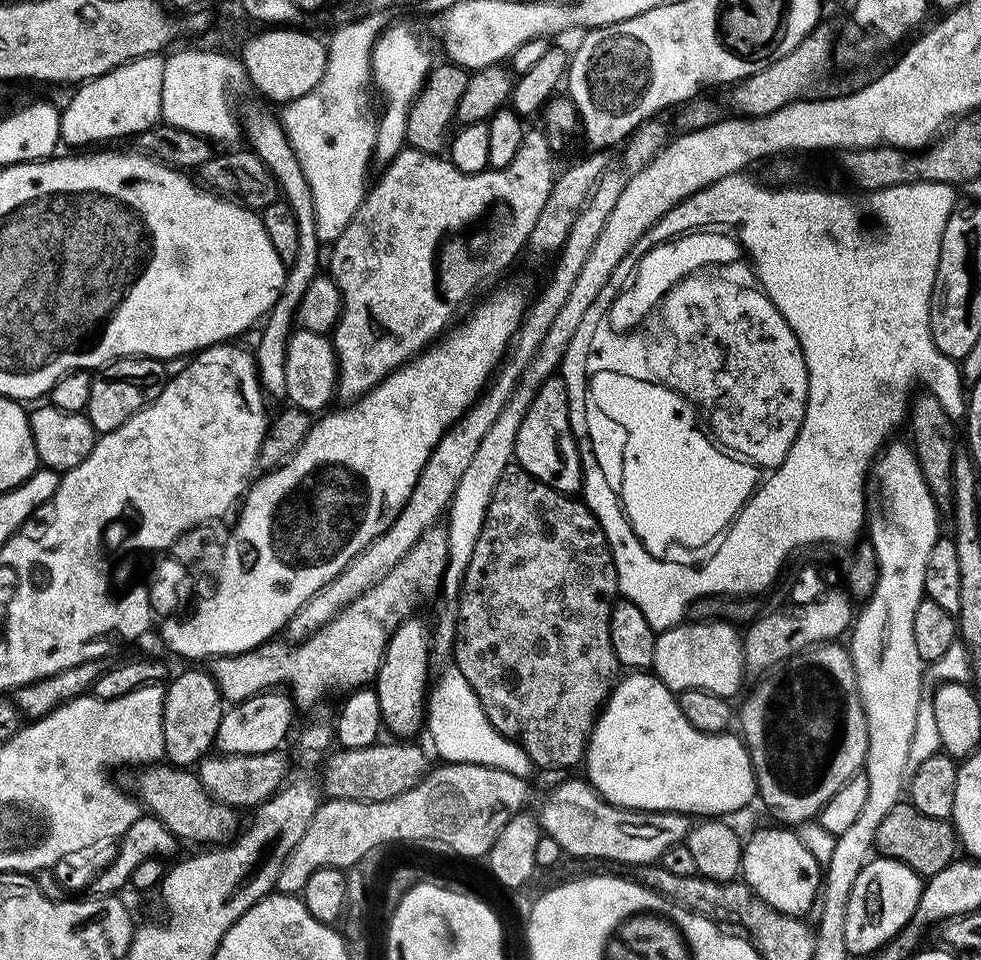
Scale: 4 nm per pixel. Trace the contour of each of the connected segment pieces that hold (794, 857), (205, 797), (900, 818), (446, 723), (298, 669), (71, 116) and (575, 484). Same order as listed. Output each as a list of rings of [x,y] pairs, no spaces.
[[[772,826],[776,828],[760,828],[752,837],[743,841],[744,853],[742,854],[742,866],[740,867],[740,876],[743,883],[749,884],[774,910],[778,910],[787,916],[797,918],[803,917],[803,912],[813,911],[814,905],[818,900],[818,893],[822,888],[822,864],[816,861],[816,856],[811,851],[809,845],[801,842],[799,835],[788,826]]]
[[[157,762],[129,772],[132,773],[122,780],[123,787],[151,815],[161,820],[177,841],[189,840],[190,843],[196,844],[192,846],[223,846],[237,835],[241,827],[241,813],[214,799],[204,789],[195,771],[177,768],[167,762]]]
[[[901,802],[894,806],[894,810],[890,810],[890,814],[886,814],[886,818],[882,818],[876,831],[874,848],[881,857],[902,862],[921,878],[927,878],[952,863],[958,852],[958,841],[956,829],[948,820],[930,818],[917,810],[911,802]]]
[[[448,666],[437,680],[435,677],[426,704],[426,732],[432,735],[432,744],[441,761],[450,764],[481,764],[525,778],[531,777],[531,772],[533,775],[534,765],[526,750],[516,741],[502,735],[490,718],[486,718],[470,682],[466,682],[462,670],[454,666]]]
[[[437,526],[426,530],[422,534],[422,538],[418,538],[418,542],[414,542],[414,546],[406,554],[406,558],[402,558],[402,562],[398,562],[398,566],[394,566],[394,570],[390,570],[390,574],[383,576],[377,584],[370,586],[370,590],[363,592],[358,598],[354,598],[354,602],[347,604],[342,611],[339,612],[330,622],[326,622],[320,627],[316,632],[312,633],[310,636],[305,636],[303,640],[299,642],[287,642],[288,644],[276,644],[277,642],[265,642],[260,645],[259,648],[254,648],[250,652],[243,652],[237,656],[218,656],[211,661],[210,671],[214,682],[218,686],[221,696],[224,697],[225,701],[228,702],[239,702],[241,700],[249,700],[252,696],[257,696],[259,692],[267,692],[269,690],[275,689],[277,686],[284,686],[280,684],[288,684],[287,691],[290,693],[295,707],[300,708],[312,708],[316,703],[319,702],[323,696],[328,696],[331,692],[340,692],[339,694],[347,694],[357,688],[363,688],[365,686],[371,685],[376,679],[376,672],[380,668],[380,663],[384,657],[384,651],[388,645],[389,638],[394,634],[394,630],[403,620],[409,619],[413,615],[412,607],[416,604],[416,599],[419,598],[420,592],[424,596],[432,596],[441,591],[444,582],[444,571],[448,565],[448,529],[444,526]]]
[[[157,54],[154,56],[143,56],[142,58],[134,58],[130,62],[126,62],[122,66],[118,66],[114,70],[110,70],[106,74],[102,74],[98,78],[93,80],[85,80],[83,84],[79,85],[75,89],[76,92],[68,100],[68,105],[63,105],[60,114],[60,139],[66,145],[73,144],[73,149],[80,150],[85,146],[100,146],[103,140],[120,140],[123,136],[133,136],[133,138],[139,137],[141,133],[147,131],[150,128],[155,127],[161,123],[160,111],[162,110],[162,70],[164,69],[165,57]]]
[[[552,375],[534,394],[522,426],[518,426],[516,435],[515,463],[519,464],[546,486],[559,492],[576,494],[582,488],[580,471],[580,451],[576,445],[576,436],[570,426],[570,406],[568,391],[559,375]]]

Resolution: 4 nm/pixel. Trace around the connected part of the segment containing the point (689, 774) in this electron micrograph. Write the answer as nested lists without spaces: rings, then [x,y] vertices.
[[[629,671],[617,679],[612,693],[608,695],[604,702],[604,707],[600,709],[600,714],[596,718],[596,724],[588,736],[588,746],[584,750],[582,768],[585,768],[586,779],[595,788],[596,793],[603,800],[609,800],[617,808],[636,808],[640,812],[683,812],[691,814],[696,818],[724,818],[727,812],[736,812],[739,808],[747,806],[757,795],[756,776],[752,772],[752,760],[748,756],[748,750],[744,747],[743,739],[736,734],[713,734],[711,732],[700,732],[682,714],[677,693],[671,692],[661,680],[651,671],[642,672]]]

